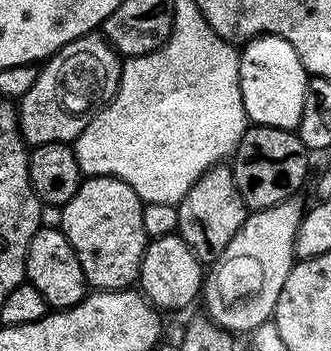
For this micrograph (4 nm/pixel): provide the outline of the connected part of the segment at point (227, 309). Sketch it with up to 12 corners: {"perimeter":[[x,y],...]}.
{"perimeter":[[305,209],[252,212],[202,285],[227,333],[275,317]]}

